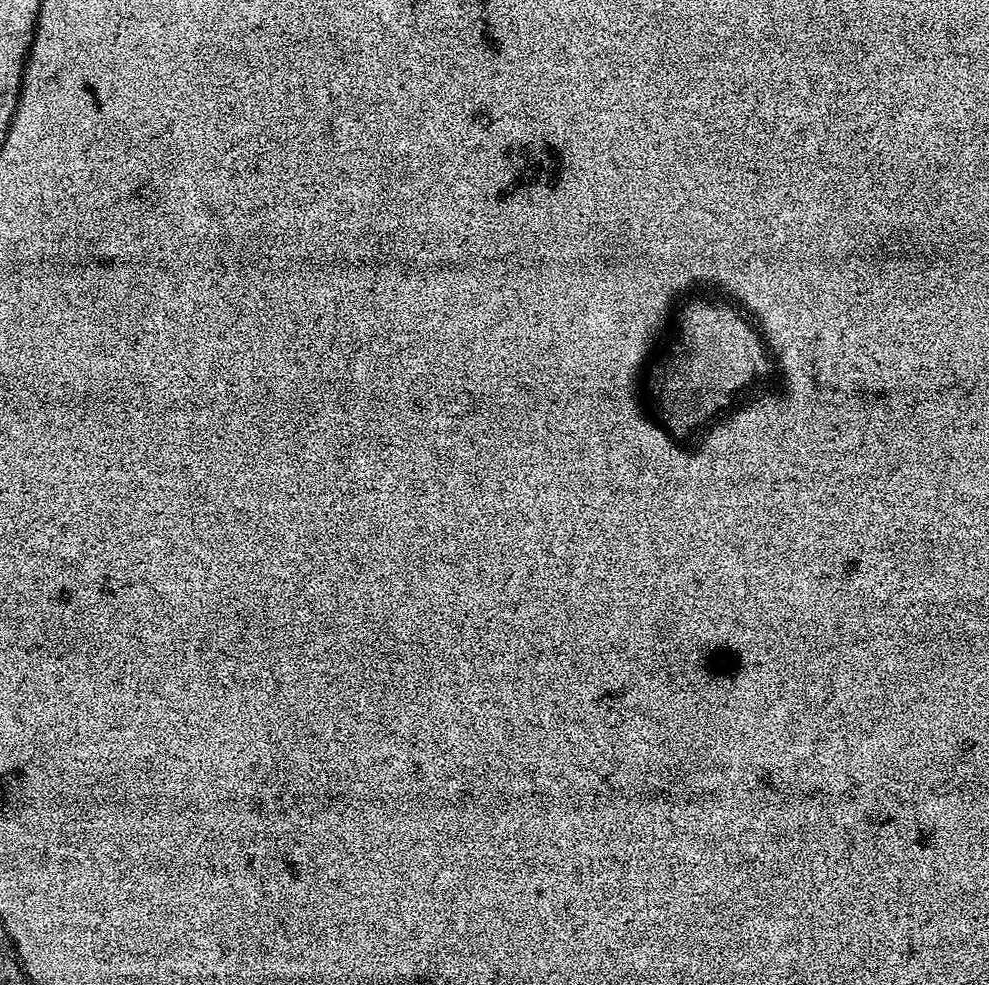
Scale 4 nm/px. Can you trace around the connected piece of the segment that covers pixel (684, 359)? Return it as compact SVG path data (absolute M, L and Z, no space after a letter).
M692 300L680 312L676 345L660 376L660 420L676 436L688 436L732 404L743 388L772 368L760 332L724 300Z

